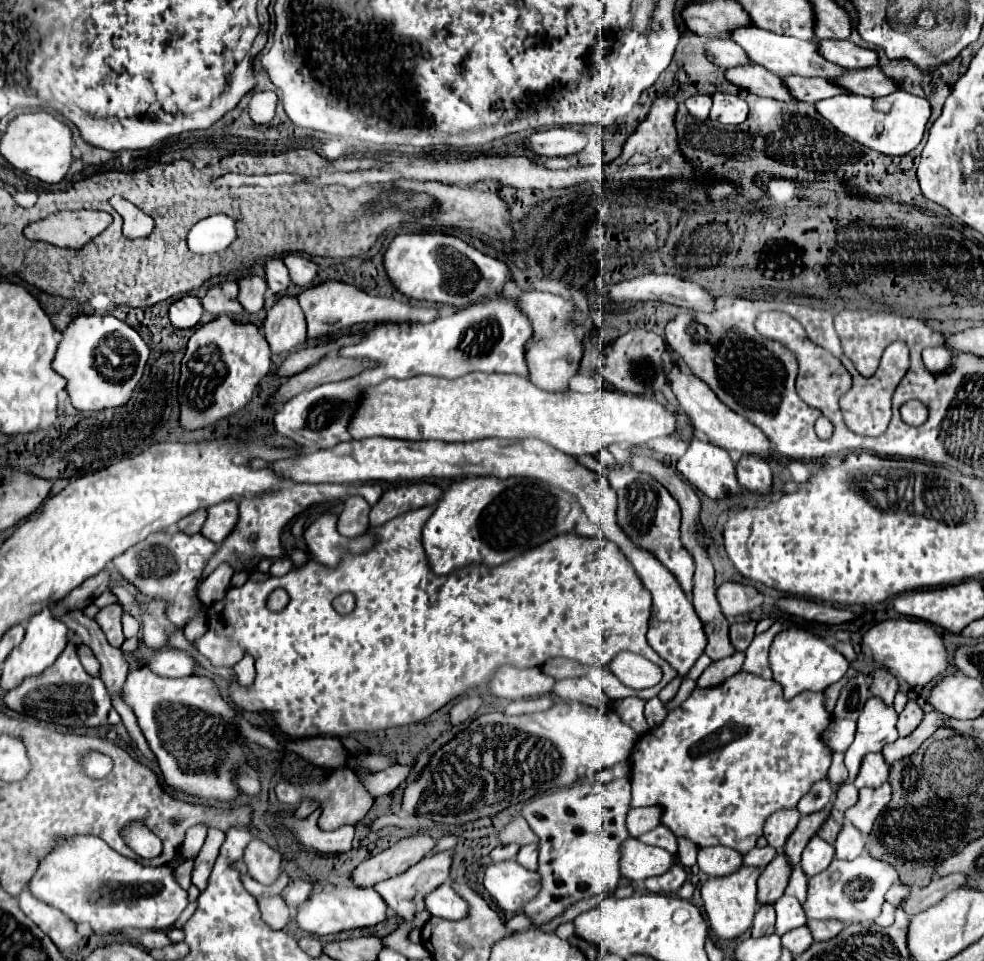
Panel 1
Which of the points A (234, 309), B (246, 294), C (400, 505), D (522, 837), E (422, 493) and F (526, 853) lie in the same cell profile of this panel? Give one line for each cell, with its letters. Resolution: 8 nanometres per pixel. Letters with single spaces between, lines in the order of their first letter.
A
B
C E
D
F

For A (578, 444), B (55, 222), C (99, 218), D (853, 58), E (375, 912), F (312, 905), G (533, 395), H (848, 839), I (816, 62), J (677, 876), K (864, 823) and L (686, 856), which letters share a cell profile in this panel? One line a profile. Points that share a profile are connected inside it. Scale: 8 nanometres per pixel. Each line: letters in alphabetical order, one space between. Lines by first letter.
A G
B C
D
E F
H
I
J
K
L

